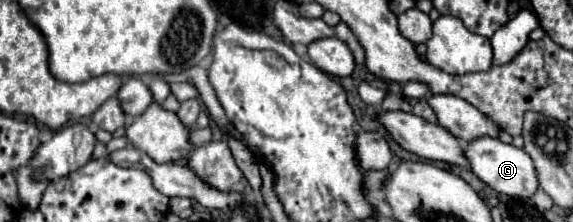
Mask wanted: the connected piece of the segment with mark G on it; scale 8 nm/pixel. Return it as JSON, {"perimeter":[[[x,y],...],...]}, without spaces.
{"perimeter":[[[485,136],[485,138],[477,138],[477,140],[469,142],[465,148],[465,156],[469,160],[469,168],[483,182],[487,182],[493,190],[497,190],[501,194],[507,194],[511,198],[531,198],[539,188],[531,156],[525,150],[515,148],[513,144],[505,144],[499,138]]]}

